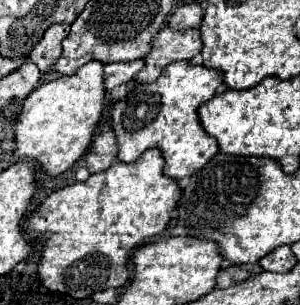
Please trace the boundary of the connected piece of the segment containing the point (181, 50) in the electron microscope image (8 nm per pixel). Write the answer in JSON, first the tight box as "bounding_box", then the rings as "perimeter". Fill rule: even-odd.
{"bounding_box":[136,26,202,84],"perimeter":[[[164,26],[152,40],[150,52],[144,56],[144,68],[136,74],[136,82],[150,84],[154,82],[160,72],[176,62],[176,60],[192,60],[196,54],[200,54],[202,42],[200,42],[200,32],[194,30],[170,30]]]}

